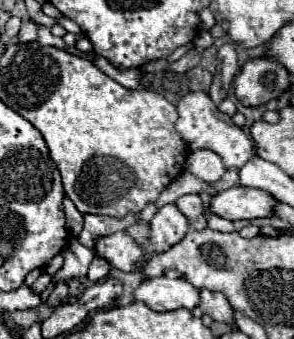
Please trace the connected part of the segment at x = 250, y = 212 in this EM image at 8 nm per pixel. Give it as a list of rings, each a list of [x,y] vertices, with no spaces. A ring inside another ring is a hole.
[[[232,186],[212,196],[208,202],[208,212],[226,220],[254,220],[272,216],[272,202],[276,202],[264,190]]]

